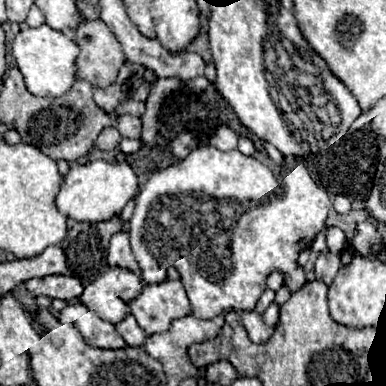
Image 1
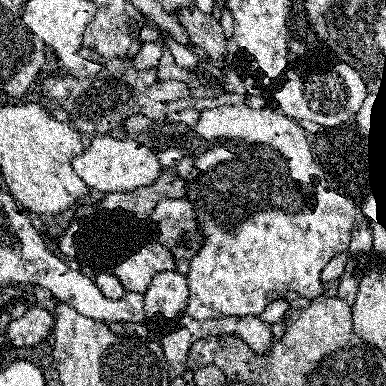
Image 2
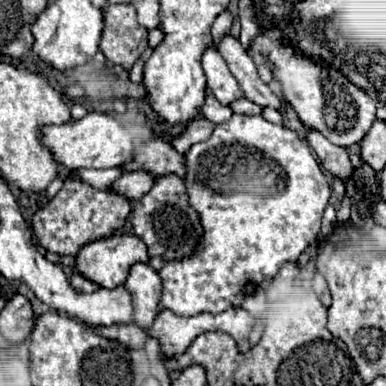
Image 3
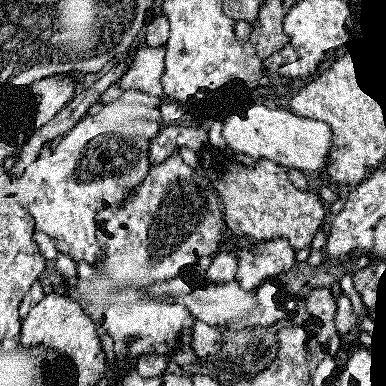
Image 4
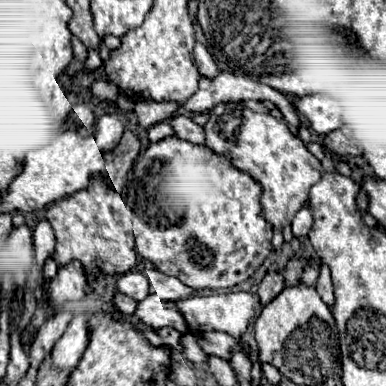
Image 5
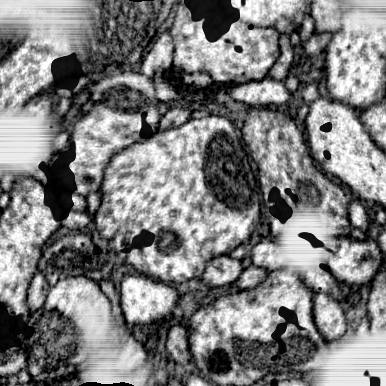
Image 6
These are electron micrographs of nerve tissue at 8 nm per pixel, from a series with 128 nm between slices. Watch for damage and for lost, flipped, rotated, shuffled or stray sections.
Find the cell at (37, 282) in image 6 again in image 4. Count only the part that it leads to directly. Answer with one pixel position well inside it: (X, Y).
(35, 295)

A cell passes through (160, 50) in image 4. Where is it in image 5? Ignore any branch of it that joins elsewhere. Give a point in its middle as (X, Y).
(229, 87)

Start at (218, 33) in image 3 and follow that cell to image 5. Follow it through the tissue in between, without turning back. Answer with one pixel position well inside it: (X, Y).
(208, 67)

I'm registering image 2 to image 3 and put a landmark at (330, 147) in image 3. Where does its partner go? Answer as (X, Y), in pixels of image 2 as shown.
(317, 129)

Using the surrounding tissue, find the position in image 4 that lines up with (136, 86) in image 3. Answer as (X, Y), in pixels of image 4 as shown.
(240, 70)

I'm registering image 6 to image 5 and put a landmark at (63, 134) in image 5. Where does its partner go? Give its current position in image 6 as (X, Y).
(329, 99)

